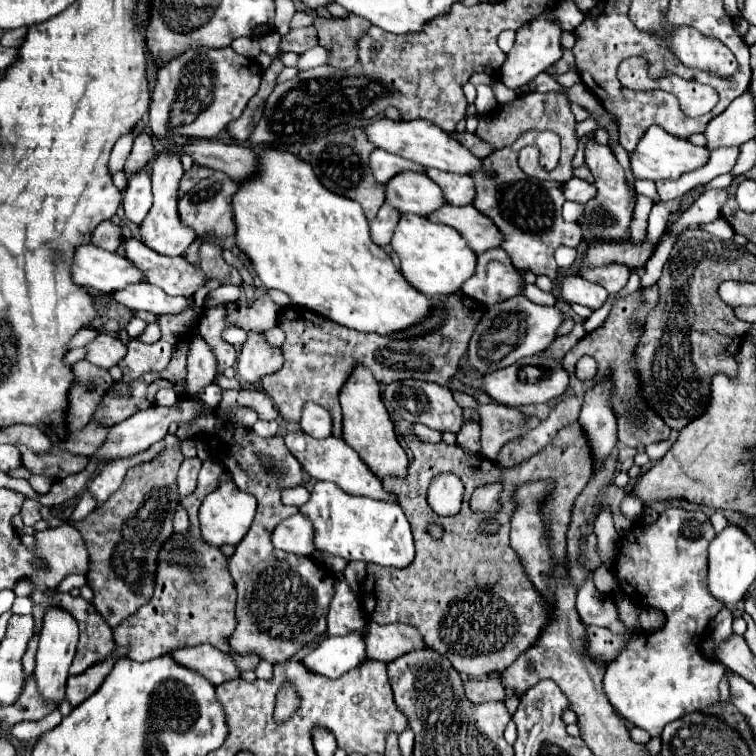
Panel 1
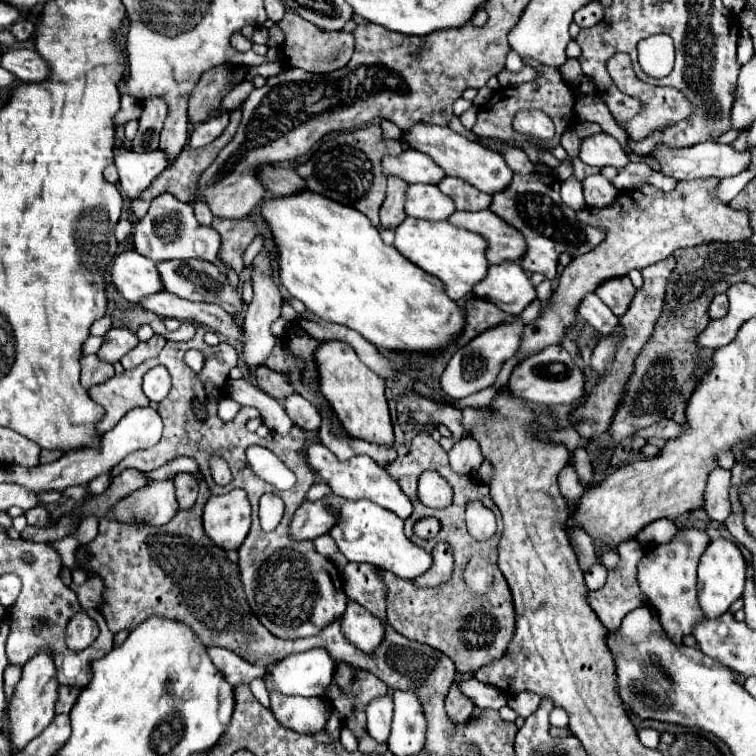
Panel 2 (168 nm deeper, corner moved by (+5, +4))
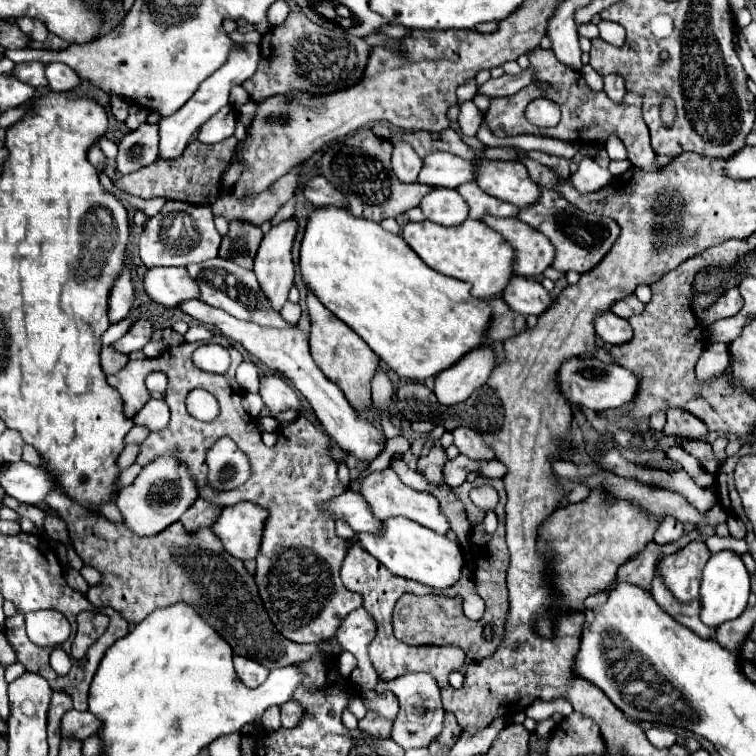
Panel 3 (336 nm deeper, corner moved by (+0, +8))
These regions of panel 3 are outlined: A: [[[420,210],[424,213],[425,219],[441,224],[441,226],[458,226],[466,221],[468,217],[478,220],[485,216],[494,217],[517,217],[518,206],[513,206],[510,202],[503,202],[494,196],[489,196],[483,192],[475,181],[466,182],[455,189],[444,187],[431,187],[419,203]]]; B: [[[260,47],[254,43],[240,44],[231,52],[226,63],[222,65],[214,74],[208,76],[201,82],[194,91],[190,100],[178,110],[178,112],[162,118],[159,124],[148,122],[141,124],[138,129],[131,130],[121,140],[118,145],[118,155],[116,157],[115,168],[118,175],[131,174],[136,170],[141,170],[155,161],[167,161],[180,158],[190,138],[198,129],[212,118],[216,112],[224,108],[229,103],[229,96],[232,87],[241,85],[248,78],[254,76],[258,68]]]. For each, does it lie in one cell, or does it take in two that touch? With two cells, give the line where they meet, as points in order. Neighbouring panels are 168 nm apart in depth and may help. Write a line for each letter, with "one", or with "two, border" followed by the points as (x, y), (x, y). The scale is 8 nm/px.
A: two, border (456, 189), (468, 206), (469, 216)
B: two, border (159, 124), (158, 142), (157, 160)

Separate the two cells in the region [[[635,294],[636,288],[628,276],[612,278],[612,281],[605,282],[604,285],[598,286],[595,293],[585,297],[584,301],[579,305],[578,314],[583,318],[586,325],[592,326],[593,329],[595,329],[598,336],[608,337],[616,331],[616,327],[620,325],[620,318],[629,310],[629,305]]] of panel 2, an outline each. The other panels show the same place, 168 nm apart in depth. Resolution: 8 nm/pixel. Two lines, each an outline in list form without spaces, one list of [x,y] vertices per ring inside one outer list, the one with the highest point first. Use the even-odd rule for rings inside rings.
[[[625,276],[612,278],[612,281],[598,286],[595,294],[620,319],[629,310],[629,305],[636,294],[636,288],[633,286],[631,279]]]
[[[595,293],[585,297],[584,301],[579,305],[578,314],[583,318],[586,325],[595,329],[600,337],[610,336],[616,331],[616,327],[620,325],[619,317],[615,316]]]

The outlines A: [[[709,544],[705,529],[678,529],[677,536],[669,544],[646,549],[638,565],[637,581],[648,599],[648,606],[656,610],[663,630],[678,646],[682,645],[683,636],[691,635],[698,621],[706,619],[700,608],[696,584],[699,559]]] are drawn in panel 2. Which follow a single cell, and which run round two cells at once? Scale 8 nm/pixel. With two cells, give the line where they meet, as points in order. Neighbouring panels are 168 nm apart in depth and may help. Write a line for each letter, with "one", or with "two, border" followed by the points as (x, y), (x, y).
A: one

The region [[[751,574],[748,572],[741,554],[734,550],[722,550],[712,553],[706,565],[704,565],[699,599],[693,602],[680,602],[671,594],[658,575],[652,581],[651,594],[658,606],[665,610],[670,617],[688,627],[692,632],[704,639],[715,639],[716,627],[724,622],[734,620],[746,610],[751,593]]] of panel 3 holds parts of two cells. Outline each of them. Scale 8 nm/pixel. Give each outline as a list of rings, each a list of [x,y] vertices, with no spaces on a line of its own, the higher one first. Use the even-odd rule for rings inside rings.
[[[722,550],[712,553],[704,565],[699,591],[701,622],[718,627],[724,622],[734,620],[746,610],[751,593],[751,574],[748,572],[741,554],[734,550]]]
[[[658,575],[652,581],[651,594],[658,606],[665,610],[670,617],[688,627],[692,632],[704,639],[715,639],[716,627],[701,622],[699,599],[693,602],[680,602],[671,594]]]

